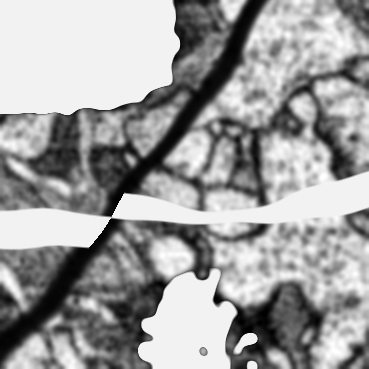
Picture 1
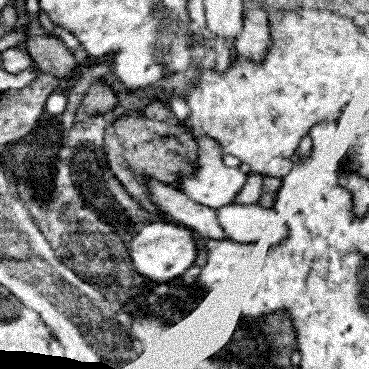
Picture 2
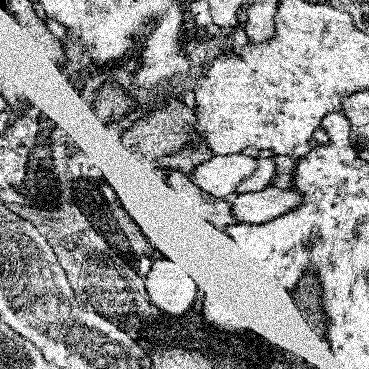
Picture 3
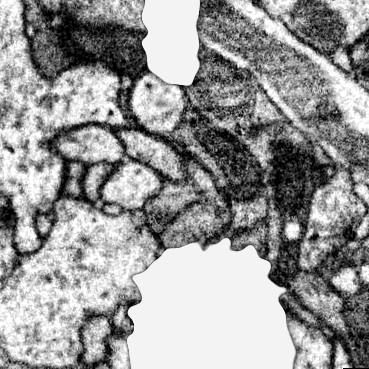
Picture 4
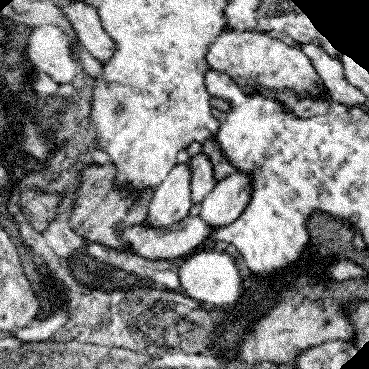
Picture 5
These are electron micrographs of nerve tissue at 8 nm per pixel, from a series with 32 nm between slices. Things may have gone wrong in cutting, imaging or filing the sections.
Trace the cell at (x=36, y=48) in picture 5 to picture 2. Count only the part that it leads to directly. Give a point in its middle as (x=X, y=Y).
(x=222, y=4)

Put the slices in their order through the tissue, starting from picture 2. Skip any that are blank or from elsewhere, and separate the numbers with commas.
2, 4, 3, 5, 1

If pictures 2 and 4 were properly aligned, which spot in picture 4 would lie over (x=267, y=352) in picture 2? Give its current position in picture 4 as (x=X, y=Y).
(x=63, y=33)

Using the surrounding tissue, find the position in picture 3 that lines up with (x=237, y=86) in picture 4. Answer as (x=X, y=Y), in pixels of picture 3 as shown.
(x=96, y=293)

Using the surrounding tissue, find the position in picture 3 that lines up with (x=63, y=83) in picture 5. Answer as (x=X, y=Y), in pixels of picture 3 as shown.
(x=212, y=20)

